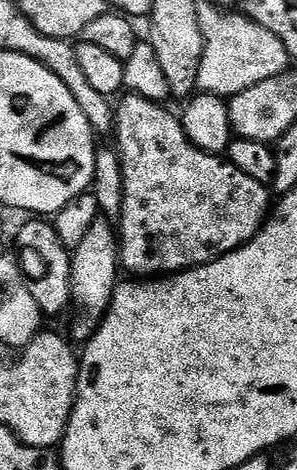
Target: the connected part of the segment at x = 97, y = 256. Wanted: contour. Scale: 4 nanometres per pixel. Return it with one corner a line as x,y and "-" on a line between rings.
99,215
89,226
81,246
71,252
71,299
74,307
79,307
79,317
75,320
74,339
86,342
91,339
100,320
107,313
116,284
121,280
121,261
119,259
119,237
117,228
106,216

